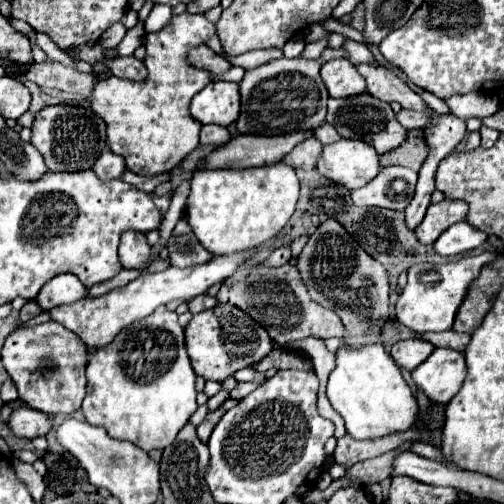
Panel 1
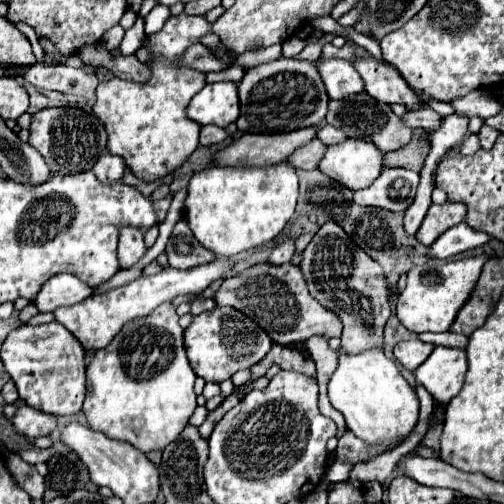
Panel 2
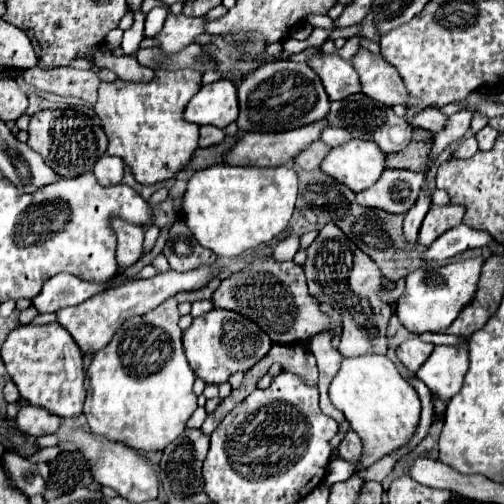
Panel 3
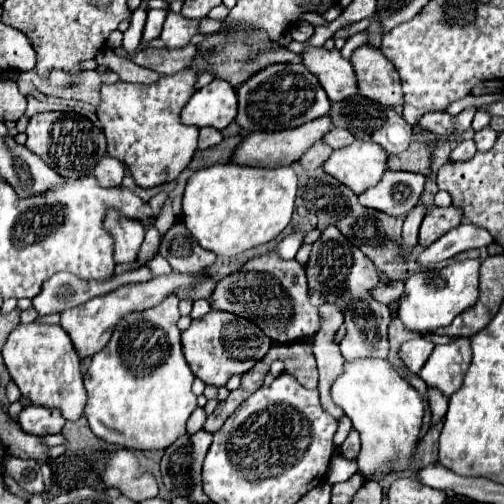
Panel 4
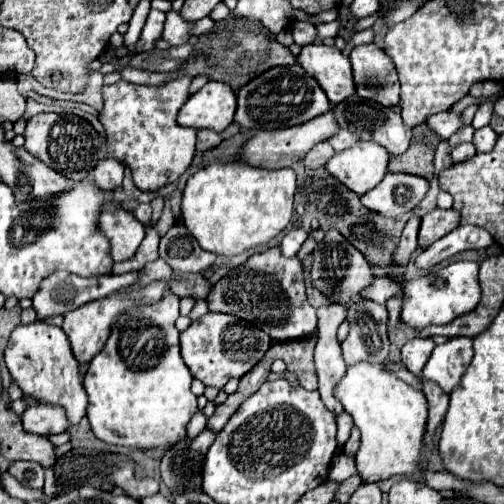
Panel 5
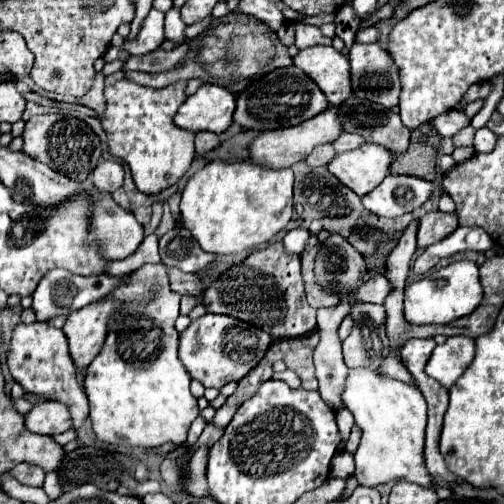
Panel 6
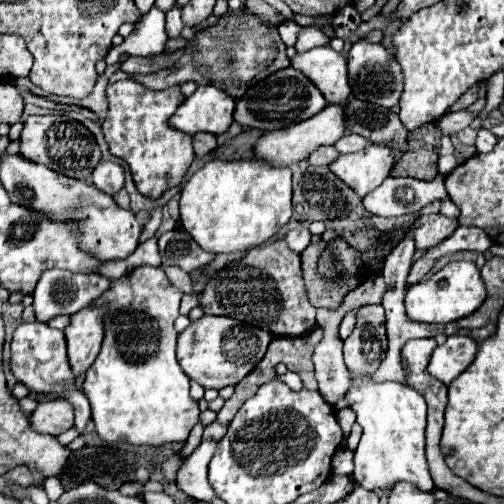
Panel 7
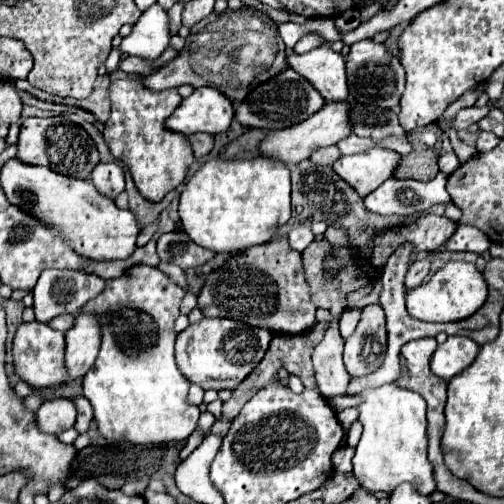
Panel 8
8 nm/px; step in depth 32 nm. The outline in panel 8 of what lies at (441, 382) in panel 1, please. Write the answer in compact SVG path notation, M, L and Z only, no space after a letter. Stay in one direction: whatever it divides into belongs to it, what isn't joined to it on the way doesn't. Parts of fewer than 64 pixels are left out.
M450 336L444 344L436 348L430 370L444 382L450 382L456 374L460 374L474 362L478 348L480 346L466 336Z

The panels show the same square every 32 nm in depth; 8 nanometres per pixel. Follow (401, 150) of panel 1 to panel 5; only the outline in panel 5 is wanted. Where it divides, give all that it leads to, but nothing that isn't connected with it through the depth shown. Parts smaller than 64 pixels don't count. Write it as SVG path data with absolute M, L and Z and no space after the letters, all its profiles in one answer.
M428 132L412 140L410 148L400 156L390 156L388 170L390 172L408 172L408 174L420 174L424 178L432 178L432 160L436 144L440 142L440 136Z

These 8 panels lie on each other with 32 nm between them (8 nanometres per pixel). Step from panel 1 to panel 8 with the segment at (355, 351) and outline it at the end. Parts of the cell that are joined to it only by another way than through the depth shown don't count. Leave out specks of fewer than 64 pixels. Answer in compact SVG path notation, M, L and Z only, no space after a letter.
M394 382L378 388L364 388L350 396L362 400L356 408L360 412L358 422L364 426L364 432L352 460L354 476L360 486L368 492L392 492L398 484L410 482L420 494L432 494L436 490L436 482L426 458L428 438L424 398Z

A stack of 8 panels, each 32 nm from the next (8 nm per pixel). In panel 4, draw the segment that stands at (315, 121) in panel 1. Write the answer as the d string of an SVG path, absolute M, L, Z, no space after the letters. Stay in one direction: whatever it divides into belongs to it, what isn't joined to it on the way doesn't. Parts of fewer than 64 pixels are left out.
M270 64L238 88L236 124L246 132L274 132L298 128L328 114L330 100L318 78L304 64Z

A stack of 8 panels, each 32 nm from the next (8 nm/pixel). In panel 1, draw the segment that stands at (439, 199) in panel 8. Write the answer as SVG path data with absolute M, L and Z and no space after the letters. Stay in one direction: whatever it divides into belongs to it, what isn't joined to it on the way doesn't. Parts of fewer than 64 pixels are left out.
M406 166L380 168L378 176L358 190L350 190L350 198L356 206L380 206L392 210L404 210L416 188L418 174Z

